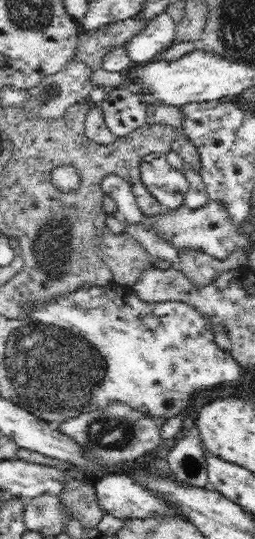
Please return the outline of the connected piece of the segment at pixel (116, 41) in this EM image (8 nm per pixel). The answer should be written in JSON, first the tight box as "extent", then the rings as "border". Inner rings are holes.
{"extent":[77,17,150,71],"border":[[[132,17],[117,23],[79,33],[77,57],[93,71],[102,68],[104,58],[114,47],[124,45],[136,36],[150,20]]]}

